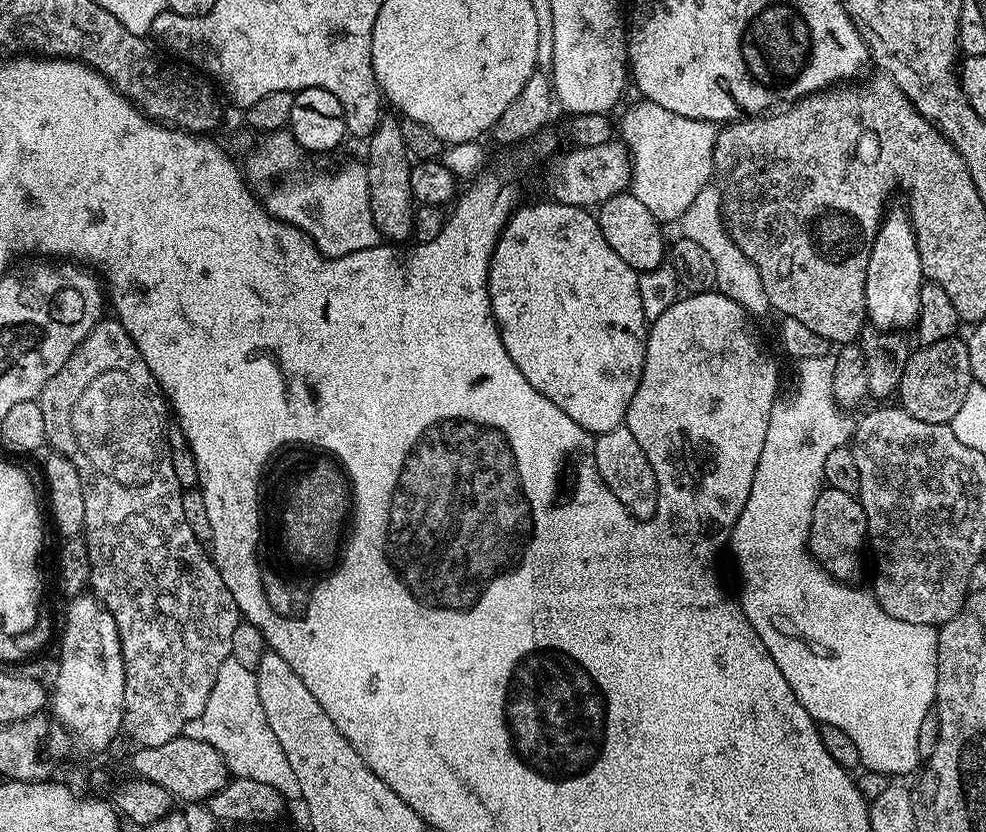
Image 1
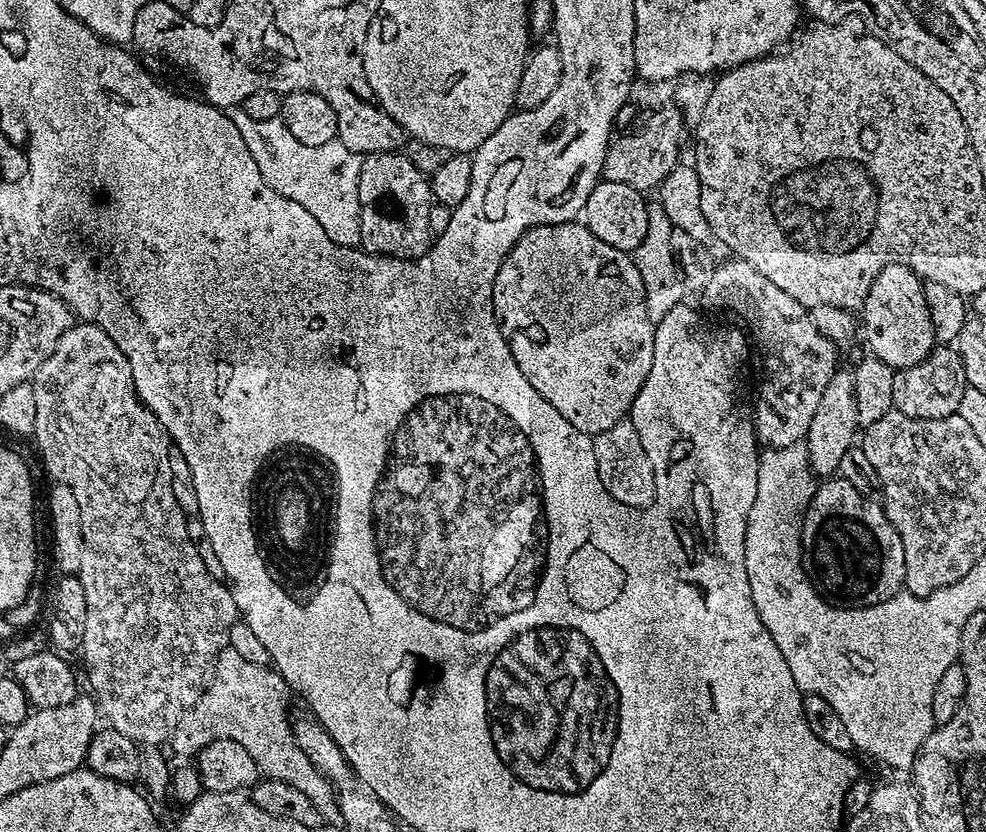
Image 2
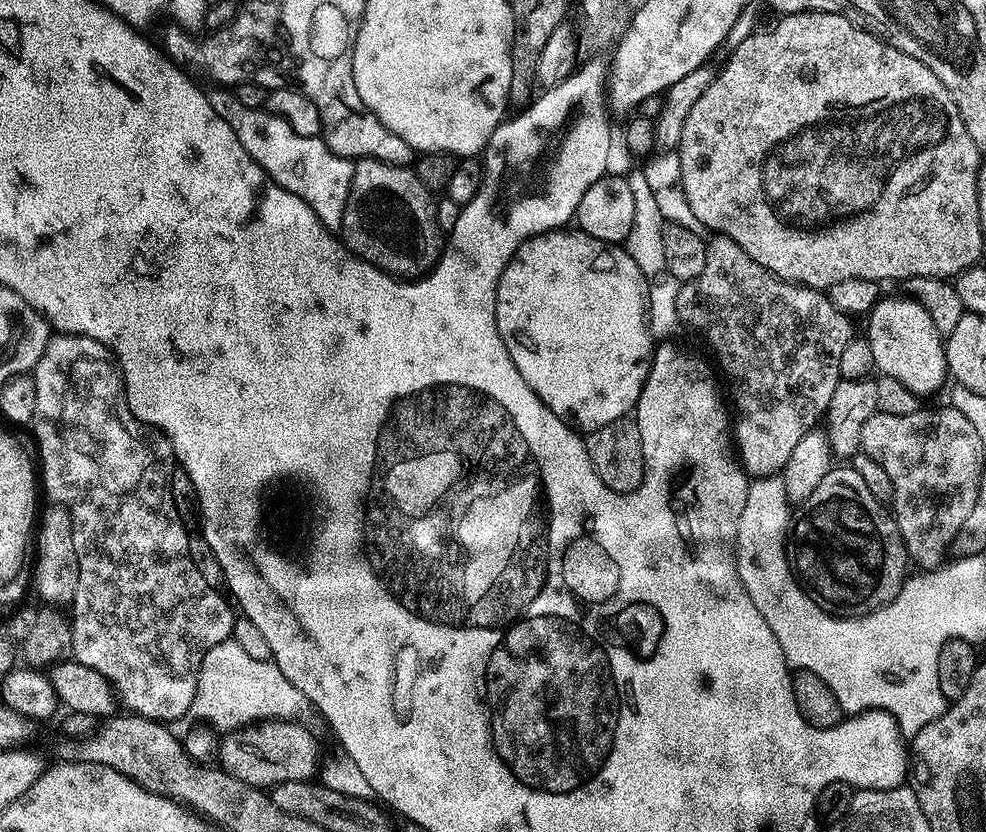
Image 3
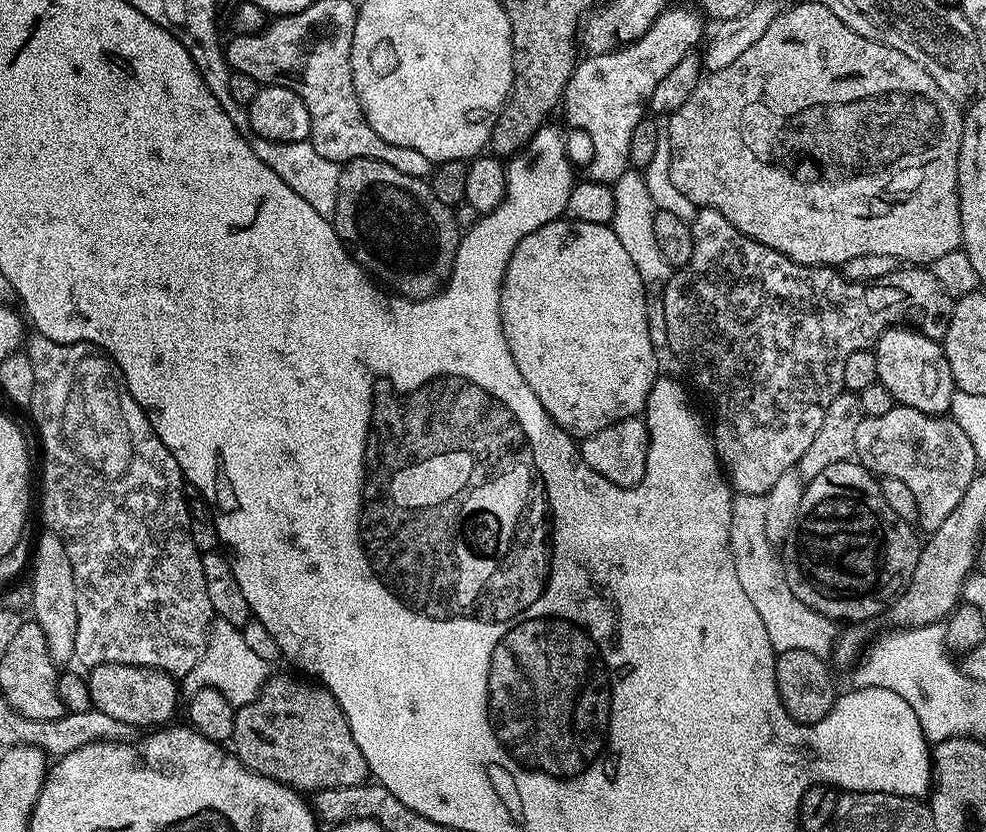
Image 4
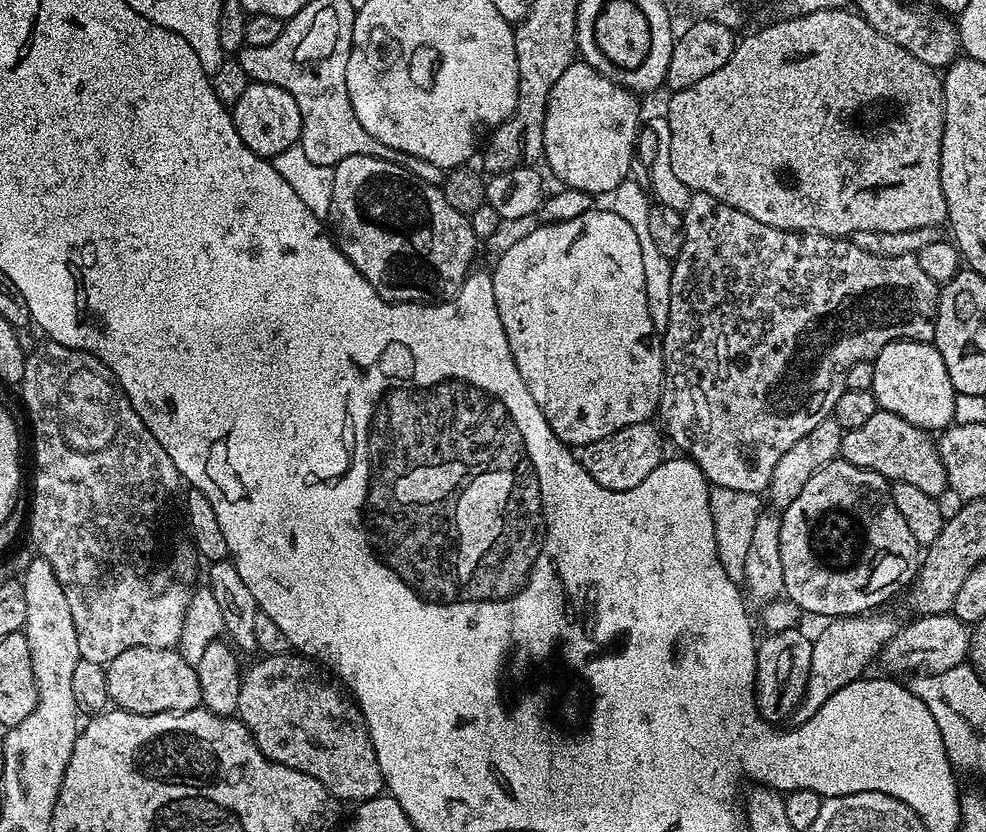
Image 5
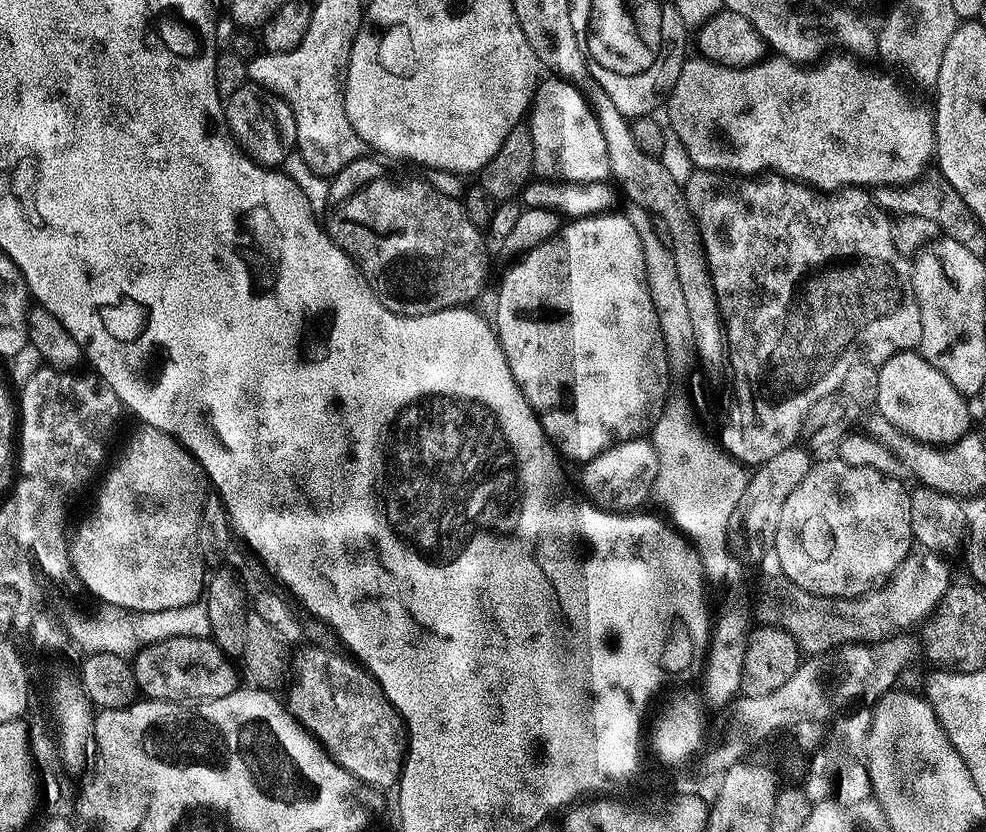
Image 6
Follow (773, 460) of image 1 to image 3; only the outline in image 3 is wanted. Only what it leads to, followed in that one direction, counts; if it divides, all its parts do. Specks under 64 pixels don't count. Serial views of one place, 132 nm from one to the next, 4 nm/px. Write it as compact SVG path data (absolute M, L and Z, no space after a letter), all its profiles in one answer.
M779 475L761 476L753 479L746 494L746 507L742 518L738 518L736 535L736 569L740 581L746 585L750 602L758 606L758 614L766 618L766 626L774 630L778 646L793 669L818 674L826 686L838 698L840 709L846 714L869 710L883 710L896 720L896 725L905 737L911 738L934 718L946 711L946 701L942 686L938 686L938 654L936 646L920 644L920 628L904 628L904 616L898 612L884 612L881 608L868 616L841 618L818 606L801 588L792 573L792 565L786 551L786 541L790 536L790 503Z

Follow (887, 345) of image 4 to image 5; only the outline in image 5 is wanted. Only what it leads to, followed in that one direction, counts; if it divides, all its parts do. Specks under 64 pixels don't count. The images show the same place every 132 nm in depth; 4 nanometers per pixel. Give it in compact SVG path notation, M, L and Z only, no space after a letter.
M895 340L886 345L874 361L872 393L879 407L898 414L906 422L925 430L943 430L953 423L957 392L950 382L946 362L931 343L918 340Z

